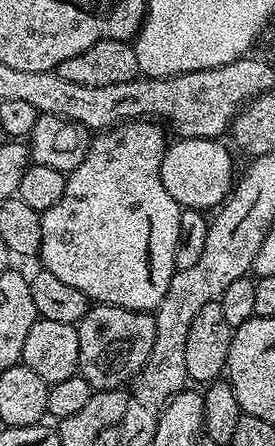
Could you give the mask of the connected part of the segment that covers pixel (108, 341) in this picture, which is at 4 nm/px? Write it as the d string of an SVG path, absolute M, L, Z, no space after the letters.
M104 304L90 305L88 312L77 323L79 336L79 377L87 380L92 390L119 390L132 383L137 373L147 364L147 356L151 356L151 344L155 344L155 320L153 314L144 310L128 310L118 306Z

